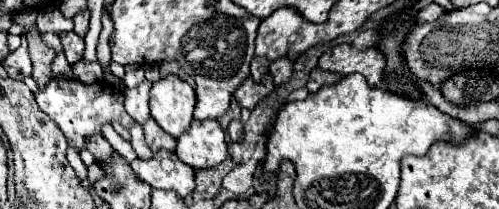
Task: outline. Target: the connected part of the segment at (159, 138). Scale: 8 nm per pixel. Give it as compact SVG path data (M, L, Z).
M149 118L145 124L143 124L143 130L145 130L145 140L151 148L153 154L157 154L159 150L169 150L169 152L175 152L175 138L169 136L165 130L161 130L159 124L155 124L153 118Z

